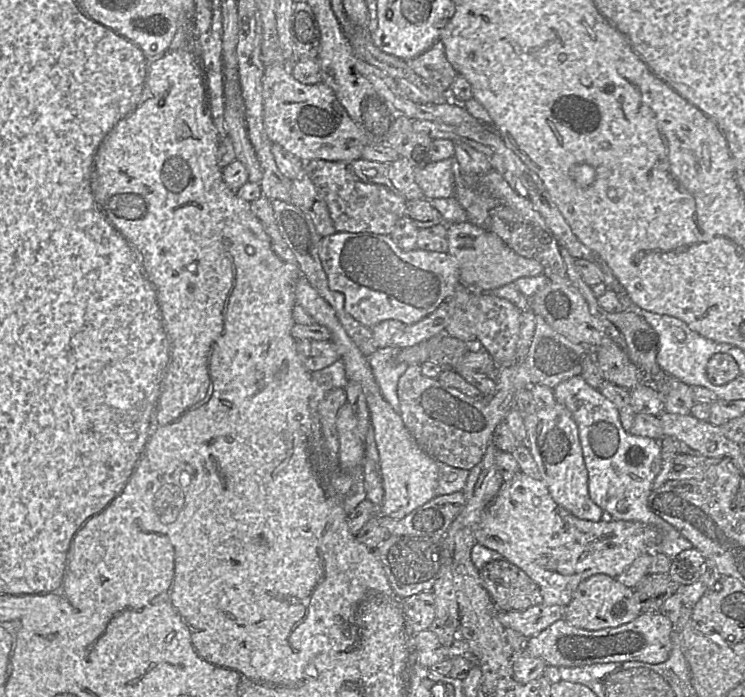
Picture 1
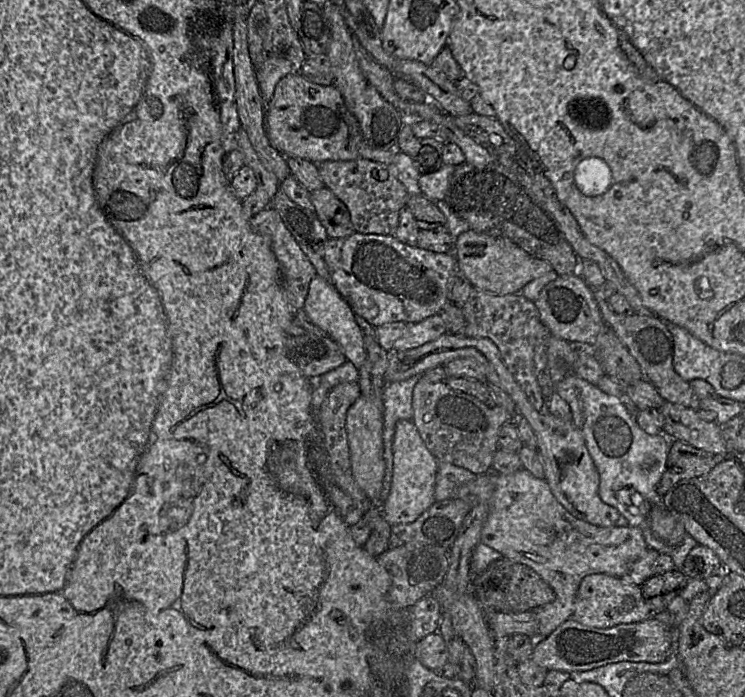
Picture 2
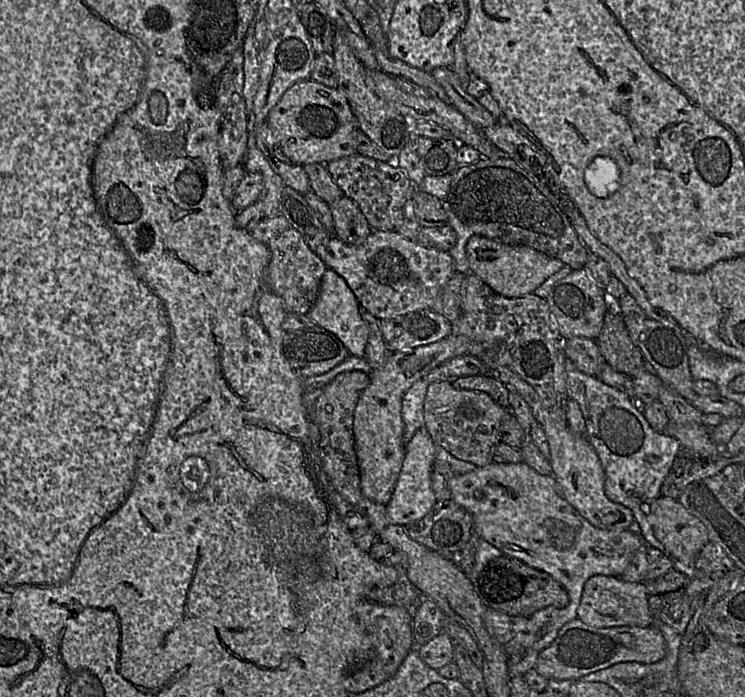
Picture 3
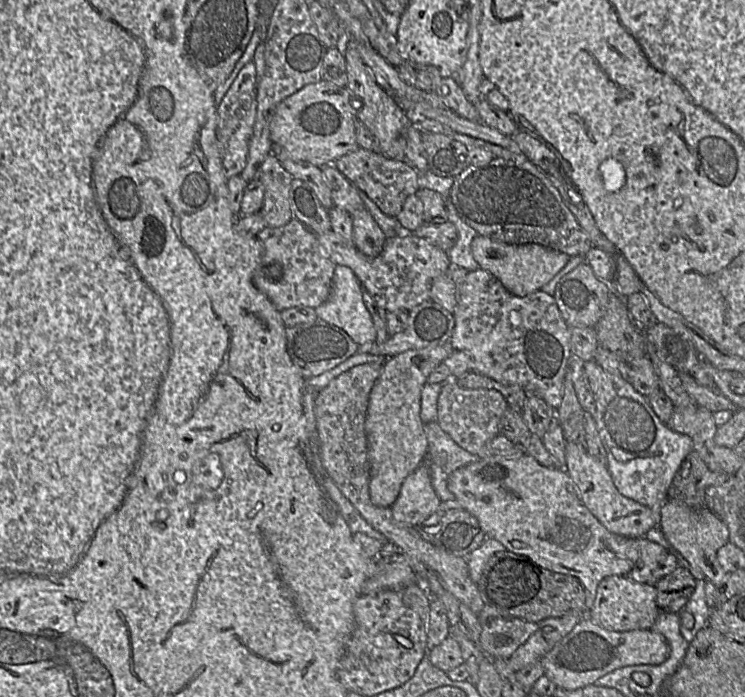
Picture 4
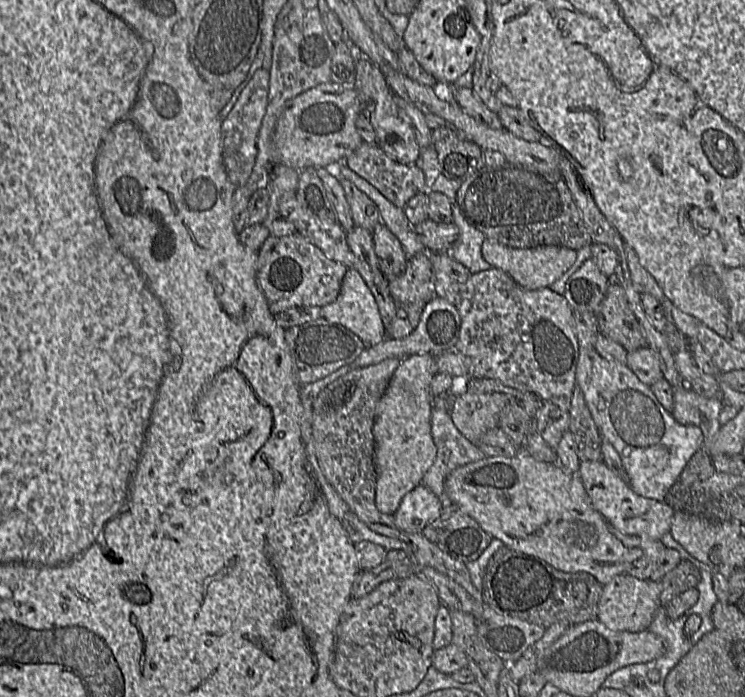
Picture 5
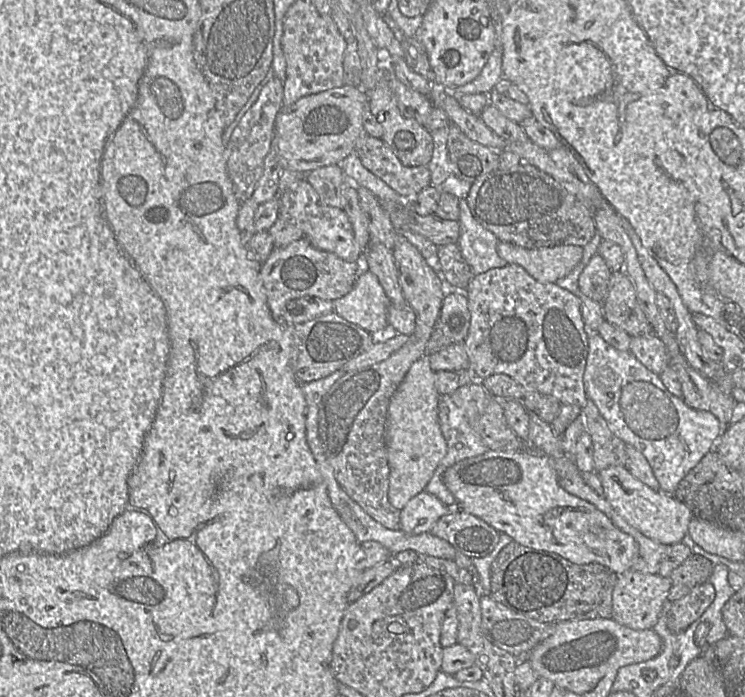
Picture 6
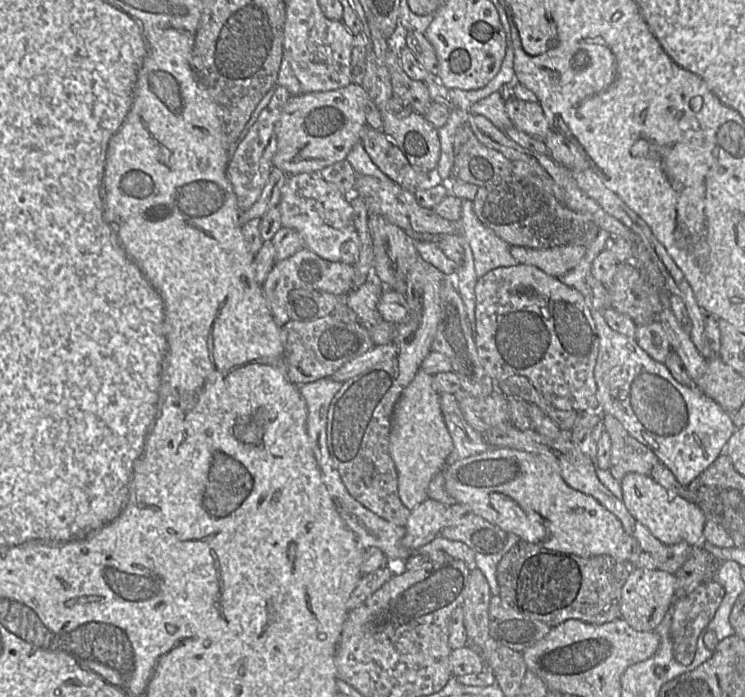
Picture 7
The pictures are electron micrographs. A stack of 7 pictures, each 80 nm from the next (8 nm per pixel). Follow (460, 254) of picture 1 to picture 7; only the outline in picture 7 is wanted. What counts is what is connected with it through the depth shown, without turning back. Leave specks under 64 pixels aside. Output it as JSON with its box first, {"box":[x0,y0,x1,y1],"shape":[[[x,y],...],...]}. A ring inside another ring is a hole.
{"box":[510,245,586,278],"shape":[[[565,245],[548,249],[510,246],[510,253],[517,262],[535,266],[546,274],[557,278],[561,278],[576,267],[585,251],[586,247],[580,245]]]}

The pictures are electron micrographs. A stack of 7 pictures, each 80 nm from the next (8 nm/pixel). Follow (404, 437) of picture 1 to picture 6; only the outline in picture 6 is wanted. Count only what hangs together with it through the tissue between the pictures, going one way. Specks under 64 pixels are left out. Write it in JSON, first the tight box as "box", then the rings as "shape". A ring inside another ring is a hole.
{"box":[333,270,446,535],"shape":[[[361,270],[352,290],[333,302],[333,312],[370,334],[388,326],[390,301],[377,277],[368,270]],[[426,490],[413,497],[400,510],[401,530],[410,535],[430,533],[435,523],[444,516],[446,505]]]}

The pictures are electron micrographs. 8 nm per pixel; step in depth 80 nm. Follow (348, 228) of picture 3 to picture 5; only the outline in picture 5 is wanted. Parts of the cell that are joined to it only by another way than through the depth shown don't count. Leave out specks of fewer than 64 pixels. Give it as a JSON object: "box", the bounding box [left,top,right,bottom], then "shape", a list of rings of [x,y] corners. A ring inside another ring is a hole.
{"box":[371,224,409,281],"shape":[[[383,224],[371,231],[376,256],[381,270],[391,281],[405,273],[409,256],[397,237]]]}

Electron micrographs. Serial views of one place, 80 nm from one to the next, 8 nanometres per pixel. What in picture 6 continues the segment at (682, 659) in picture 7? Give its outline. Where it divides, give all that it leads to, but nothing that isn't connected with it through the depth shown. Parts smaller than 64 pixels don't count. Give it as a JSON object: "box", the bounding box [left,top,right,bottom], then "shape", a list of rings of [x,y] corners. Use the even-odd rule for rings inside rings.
{"box":[667,582,715,633],"shape":[[[709,582],[691,590],[683,598],[669,604],[667,626],[673,633],[682,633],[699,620],[715,599],[715,589]]]}

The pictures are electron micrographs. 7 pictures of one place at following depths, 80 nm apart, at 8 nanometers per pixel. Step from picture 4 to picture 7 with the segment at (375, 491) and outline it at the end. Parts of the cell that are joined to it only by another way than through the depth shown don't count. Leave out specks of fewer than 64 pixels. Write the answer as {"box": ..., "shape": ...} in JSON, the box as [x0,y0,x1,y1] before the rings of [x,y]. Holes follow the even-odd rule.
{"box":[389,368,453,511],"shape":[[[421,368],[397,401],[390,430],[389,450],[398,474],[398,494],[411,511],[428,498],[428,487],[443,468],[453,449],[453,441],[445,425],[440,394],[434,388],[434,376]]]}

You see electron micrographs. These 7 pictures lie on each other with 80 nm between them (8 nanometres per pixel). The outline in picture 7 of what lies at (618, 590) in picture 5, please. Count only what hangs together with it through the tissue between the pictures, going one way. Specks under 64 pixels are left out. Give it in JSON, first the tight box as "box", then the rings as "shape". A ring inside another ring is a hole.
{"box":[621,569,677,631],"shape":[[[634,569],[621,592],[621,619],[637,631],[655,631],[667,611],[675,602],[677,578],[659,569]]]}

